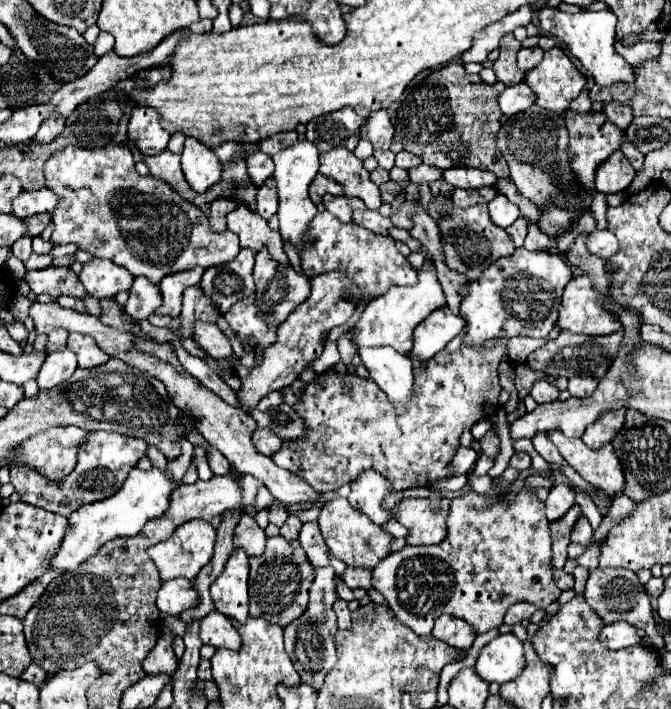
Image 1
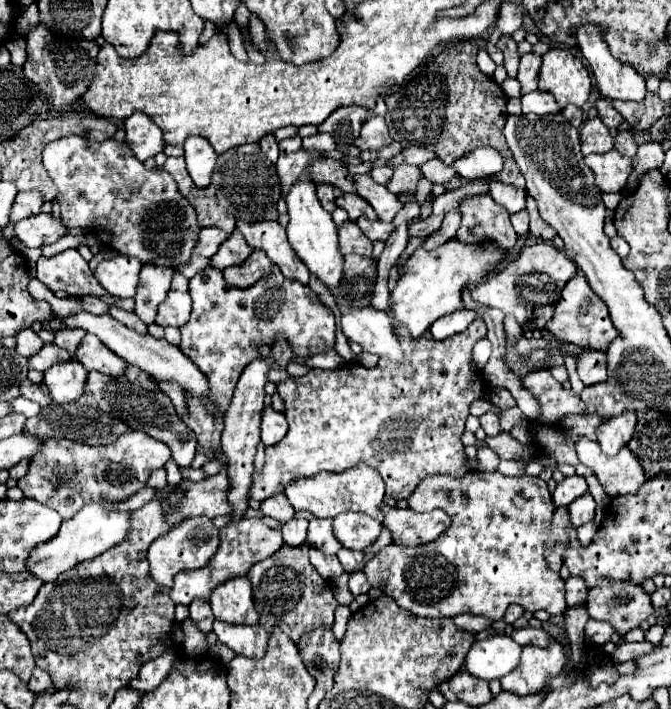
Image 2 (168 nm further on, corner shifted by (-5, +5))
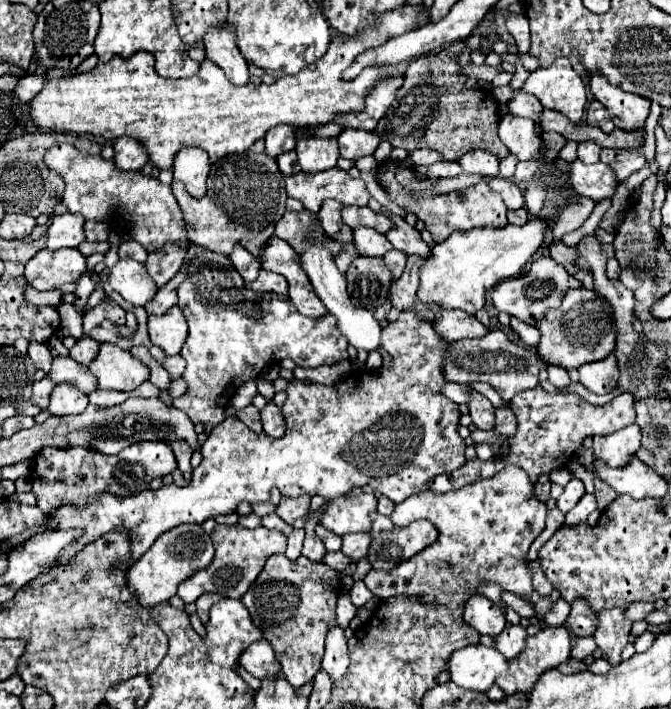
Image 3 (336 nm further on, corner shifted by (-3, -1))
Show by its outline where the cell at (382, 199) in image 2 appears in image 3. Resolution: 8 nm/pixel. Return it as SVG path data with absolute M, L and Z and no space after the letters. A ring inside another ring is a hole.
M383 209L381 213L387 213L389 219L395 219L397 229L387 233L387 239L391 241L391 245L393 245L395 249L403 251L405 255L419 255L419 257L425 257L425 259L431 257L431 249L429 249L429 245L423 243L421 233L419 233L415 227L407 225L407 221L401 219L401 217L391 215L387 209Z

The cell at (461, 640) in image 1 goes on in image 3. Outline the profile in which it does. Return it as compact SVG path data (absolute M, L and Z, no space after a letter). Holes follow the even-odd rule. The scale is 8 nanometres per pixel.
M475 595L467 601L463 619L471 627L475 627L481 635L491 635L491 637L499 635L507 625L503 609L483 595Z

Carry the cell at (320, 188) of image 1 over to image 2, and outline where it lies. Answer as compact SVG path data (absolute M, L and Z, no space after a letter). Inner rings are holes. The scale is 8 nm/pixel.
M325 183L317 185L317 197L319 197L321 205L323 205L327 211L333 211L333 209L335 209L333 201L335 201L335 197L339 197L339 193L341 193L341 191L339 191L335 185L325 185Z

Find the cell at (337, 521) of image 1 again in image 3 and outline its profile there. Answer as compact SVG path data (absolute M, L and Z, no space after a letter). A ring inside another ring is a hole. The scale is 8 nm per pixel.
M347 533L347 535L343 535L343 547L341 547L341 551L353 563L357 563L359 559L363 559L367 555L369 543L371 543L369 533Z

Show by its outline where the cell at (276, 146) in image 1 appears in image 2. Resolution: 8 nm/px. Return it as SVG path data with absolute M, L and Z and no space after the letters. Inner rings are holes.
M299 135L287 137L287 139L279 141L279 151L281 151L281 155L293 153L293 151L299 151L299 149L301 149L301 137L299 137Z

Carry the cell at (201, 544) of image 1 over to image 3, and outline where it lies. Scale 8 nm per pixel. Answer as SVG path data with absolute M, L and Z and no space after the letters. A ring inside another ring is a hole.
M179 525L163 533L151 545L151 549L135 565L127 569L127 587L143 607L155 607L163 601L169 601L177 593L179 583L205 569L211 563L211 559L213 543L211 537L201 529L201 525Z

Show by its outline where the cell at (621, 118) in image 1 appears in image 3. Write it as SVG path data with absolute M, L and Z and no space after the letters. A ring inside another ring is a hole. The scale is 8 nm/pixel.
M591 101L589 109L587 109L587 123L589 125L595 125L603 131L613 131L615 125L611 123L611 117L607 113L607 109L599 103L599 101Z

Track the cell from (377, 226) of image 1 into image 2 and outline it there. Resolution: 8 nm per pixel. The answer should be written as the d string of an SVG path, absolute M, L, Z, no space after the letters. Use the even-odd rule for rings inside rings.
M361 215L359 219L357 219L357 225L361 227L361 231L371 239L371 241L387 241L389 239L389 235L393 233L393 229L395 229L395 225L393 223L385 223L385 221L371 221L371 219L367 219L365 215Z

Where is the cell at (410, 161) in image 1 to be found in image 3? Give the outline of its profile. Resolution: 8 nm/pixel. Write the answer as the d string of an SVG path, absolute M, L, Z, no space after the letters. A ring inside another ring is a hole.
M415 149L415 151L411 153L413 165L433 165L433 163L437 163L437 161L441 161L441 159L443 159L443 155L439 155L439 153L433 151L433 149Z

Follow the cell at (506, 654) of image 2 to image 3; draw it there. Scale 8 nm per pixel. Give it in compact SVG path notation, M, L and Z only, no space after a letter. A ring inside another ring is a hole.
M471 645L461 651L453 651L447 661L451 681L469 691L487 691L503 671L507 671L507 659L495 651L495 647Z

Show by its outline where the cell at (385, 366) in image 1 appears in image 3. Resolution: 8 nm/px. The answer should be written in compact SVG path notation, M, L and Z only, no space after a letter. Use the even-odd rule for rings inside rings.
M315 243L315 245L311 245L311 247L301 255L301 265L303 265L305 273L309 275L313 287L315 287L317 297L323 301L323 305L327 307L327 311L337 317L339 329L341 329L341 333L347 337L349 345L353 345L355 349L367 349L367 351L377 349L377 345L379 345L379 341L381 341L381 339L379 339L381 327L379 327L379 323L375 321L375 317L373 317L371 311L357 311L355 305L349 301L349 295L347 295L347 289L345 289L347 281L345 281L345 277L337 271L335 261L331 259L331 253L329 253L323 245L317 245L317 243Z

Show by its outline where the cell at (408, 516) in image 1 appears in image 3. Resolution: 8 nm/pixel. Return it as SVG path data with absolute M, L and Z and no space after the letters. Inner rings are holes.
M375 513L371 515L373 527L369 531L371 545L367 561L373 569L393 569L399 561L407 561L437 539L437 529L427 521L415 521L399 527L389 517Z

